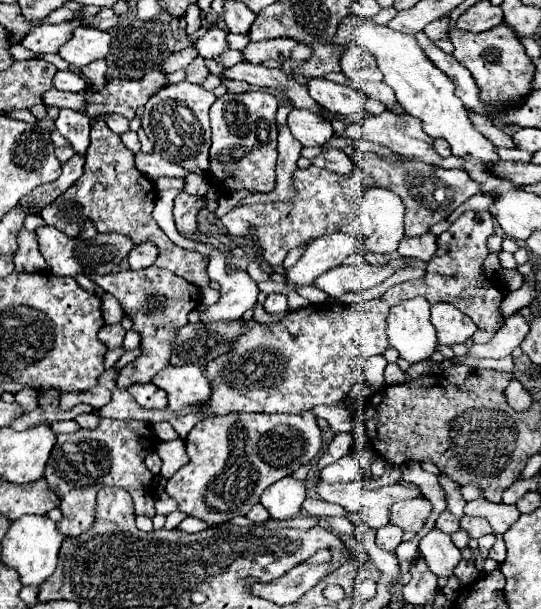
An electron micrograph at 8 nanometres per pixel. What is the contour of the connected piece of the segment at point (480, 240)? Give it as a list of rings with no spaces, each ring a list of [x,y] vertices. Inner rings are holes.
[[[472,210],[464,212],[444,234],[440,234],[438,250],[426,266],[428,274],[422,280],[402,282],[388,288],[380,300],[384,300],[390,306],[396,306],[402,300],[416,298],[416,296],[426,298],[430,304],[450,302],[450,304],[456,304],[456,308],[462,310],[466,316],[470,316],[480,330],[496,332],[504,324],[504,320],[490,320],[490,318],[500,306],[500,292],[482,272],[482,262],[488,254],[486,238],[492,232],[494,232],[494,224],[492,224],[490,212],[472,212]]]

